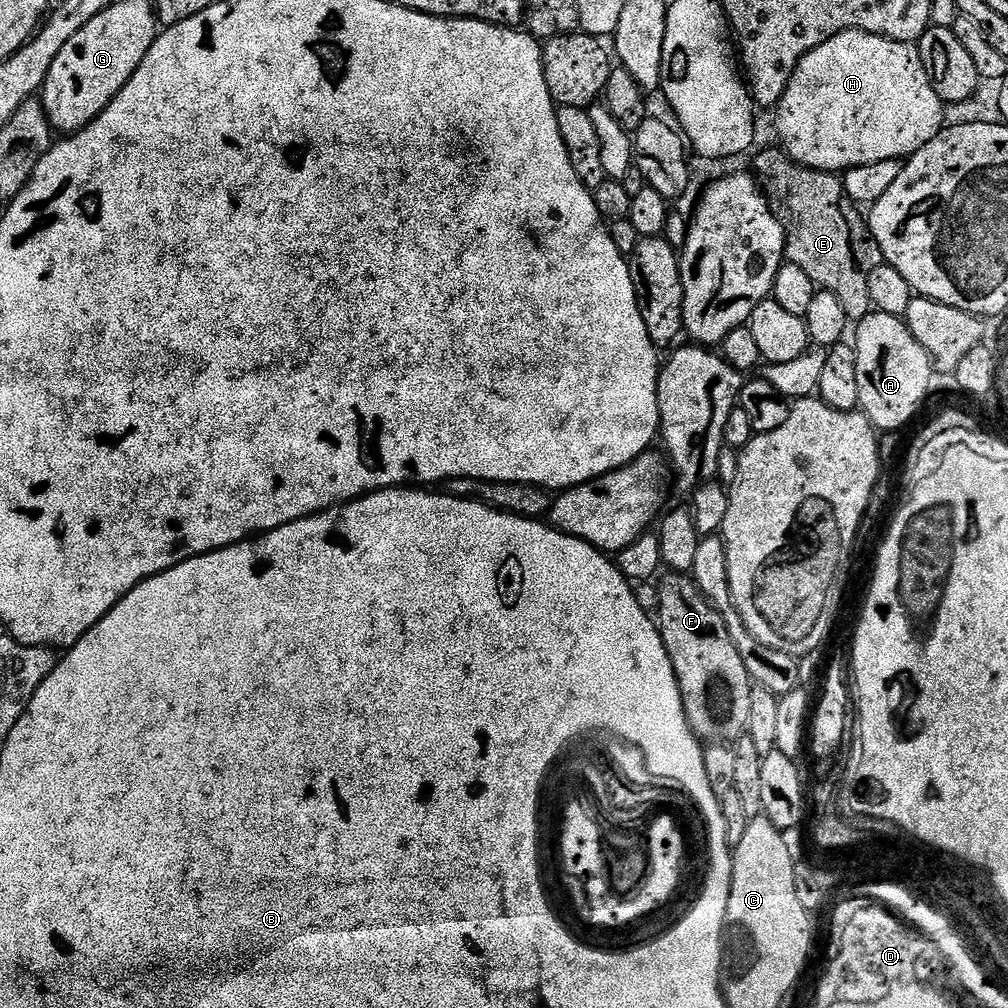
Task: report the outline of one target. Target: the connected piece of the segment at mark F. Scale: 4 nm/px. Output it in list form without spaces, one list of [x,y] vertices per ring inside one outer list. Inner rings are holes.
[[[669,571],[667,575],[660,584],[658,627],[662,642],[666,646],[666,654],[674,666],[688,725],[701,742],[735,742],[748,730],[750,694],[754,687],[752,675],[746,670],[746,662],[742,662],[742,654],[738,654],[738,646],[734,646],[730,638],[730,630],[726,630],[722,614],[718,614],[714,606],[710,606],[691,575],[673,571]]]

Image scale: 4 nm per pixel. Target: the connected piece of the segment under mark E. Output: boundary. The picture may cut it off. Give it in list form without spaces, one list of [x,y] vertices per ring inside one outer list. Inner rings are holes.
[[[776,146],[764,148],[757,154],[754,176],[768,200],[768,207],[784,225],[784,255],[787,263],[799,266],[813,280],[817,289],[834,294],[834,298],[838,298],[838,303],[842,305],[842,310],[846,310],[850,322],[858,322],[868,316],[873,311],[870,289],[866,286],[868,274],[863,273],[854,262],[850,229],[840,209],[840,205],[846,200],[841,177],[835,172],[819,172],[795,164],[787,152]]]

